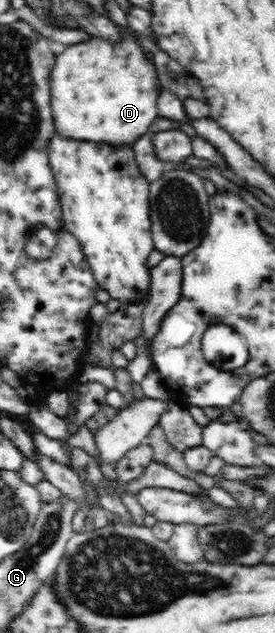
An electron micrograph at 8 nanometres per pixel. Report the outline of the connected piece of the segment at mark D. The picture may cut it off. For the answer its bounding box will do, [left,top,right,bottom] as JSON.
[50,29,161,144]

